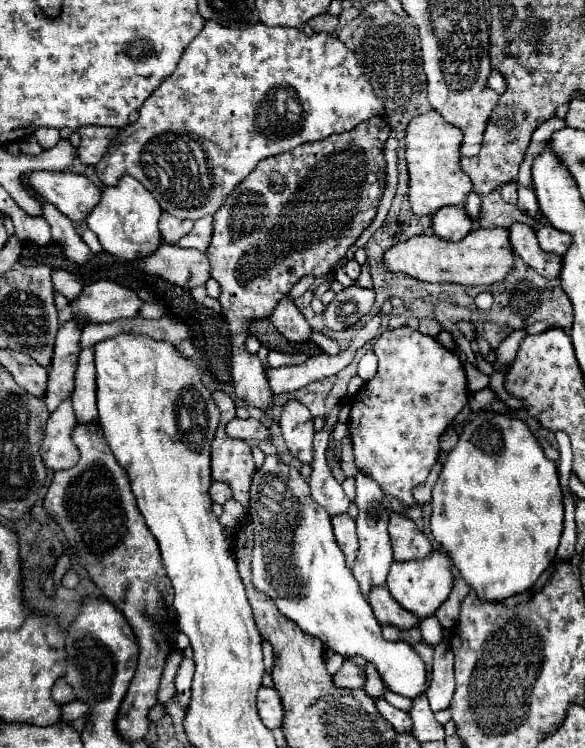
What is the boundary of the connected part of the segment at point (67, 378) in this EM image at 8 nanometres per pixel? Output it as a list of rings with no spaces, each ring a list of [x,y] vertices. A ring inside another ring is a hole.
[[[74,320],[64,322],[54,342],[52,364],[48,366],[48,388],[44,396],[48,412],[54,412],[58,404],[70,398],[72,394],[72,376],[80,354],[78,342],[80,342],[80,326]]]

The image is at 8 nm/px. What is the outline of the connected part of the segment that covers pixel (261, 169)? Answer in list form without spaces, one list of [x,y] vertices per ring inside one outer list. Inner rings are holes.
[[[372,118],[354,128],[352,132],[342,132],[330,136],[328,140],[318,140],[316,144],[302,144],[292,152],[282,152],[280,156],[270,156],[256,166],[256,172],[228,196],[220,212],[214,216],[214,234],[206,250],[210,260],[210,276],[220,284],[220,304],[226,314],[230,334],[232,334],[232,382],[234,392],[240,400],[262,412],[272,410],[272,390],[268,386],[264,368],[260,360],[244,350],[248,338],[248,322],[254,318],[266,318],[272,314],[276,304],[288,296],[292,286],[304,276],[326,278],[334,264],[346,256],[348,248],[360,238],[360,234],[370,226],[376,216],[376,208],[382,196],[382,182],[378,178],[378,164],[382,158],[382,148],[388,140],[390,128],[382,118]]]

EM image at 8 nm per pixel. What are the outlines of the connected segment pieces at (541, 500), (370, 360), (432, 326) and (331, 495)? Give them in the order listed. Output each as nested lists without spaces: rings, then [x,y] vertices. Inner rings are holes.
[[[492,410],[472,414],[466,420],[464,432],[450,450],[432,490],[430,528],[436,542],[448,552],[464,582],[480,600],[500,602],[534,586],[556,556],[564,528],[564,498],[556,464],[544,456],[524,422]]]
[[[368,350],[368,352],[360,358],[360,364],[358,364],[358,376],[360,376],[362,380],[370,380],[374,374],[376,374],[376,370],[374,370],[374,352]]]
[[[422,318],[422,320],[420,320],[420,332],[422,332],[422,334],[428,334],[428,336],[436,338],[440,330],[442,330],[442,326],[440,326],[434,318]]]
[[[322,428],[320,432],[314,434],[314,458],[310,462],[310,468],[312,468],[312,474],[310,474],[310,492],[312,492],[312,498],[330,514],[330,516],[336,516],[336,514],[344,514],[350,506],[350,500],[348,496],[344,494],[342,486],[334,480],[328,464],[326,464],[326,458],[324,458],[324,448],[328,446],[328,438],[330,438],[330,430],[328,428]]]

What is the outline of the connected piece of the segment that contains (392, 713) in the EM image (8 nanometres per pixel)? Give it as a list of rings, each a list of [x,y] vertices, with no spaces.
[[[374,698],[374,702],[376,702],[378,712],[380,712],[394,728],[410,728],[410,730],[412,730],[412,720],[410,720],[408,712],[394,708],[394,706],[388,704],[384,698]]]

